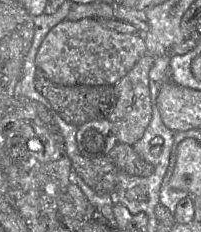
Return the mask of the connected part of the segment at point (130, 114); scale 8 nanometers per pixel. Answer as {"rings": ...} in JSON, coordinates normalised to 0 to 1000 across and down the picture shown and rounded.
{"rings":[[[726,233],[577,366],[567,392],[577,448],[537,500],[582,591],[587,616],[667,625],[692,608],[756,513],[751,418],[741,379],[741,310],[761,284],[766,250]]]}

